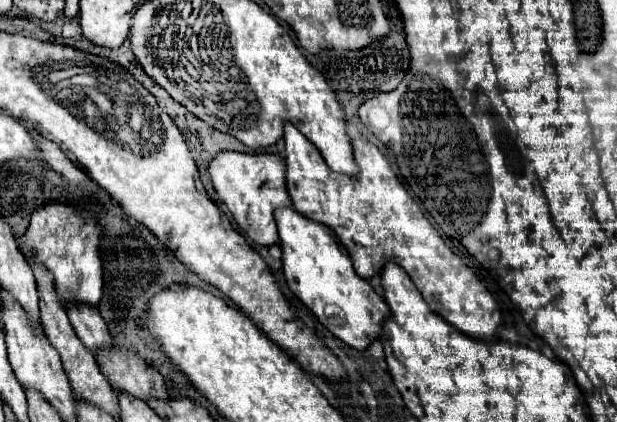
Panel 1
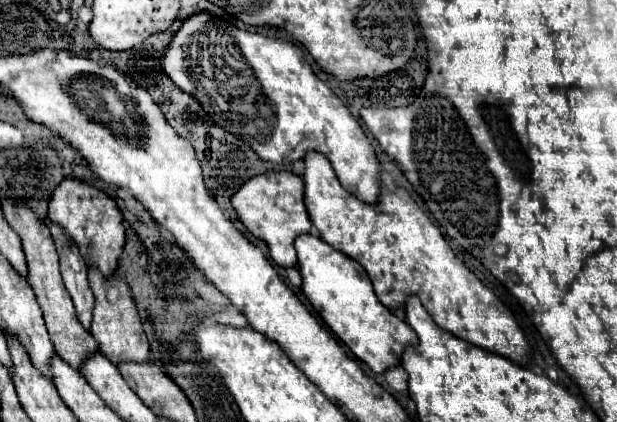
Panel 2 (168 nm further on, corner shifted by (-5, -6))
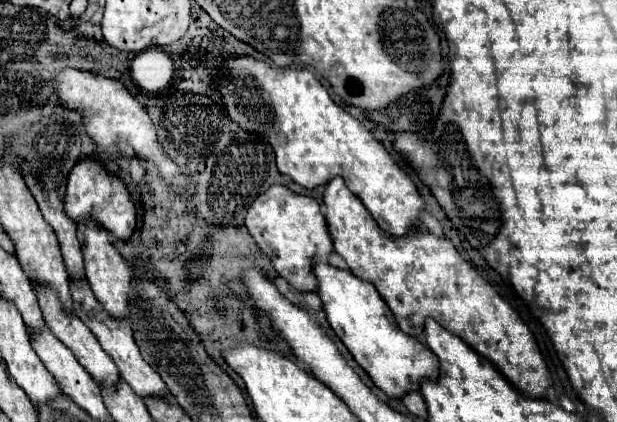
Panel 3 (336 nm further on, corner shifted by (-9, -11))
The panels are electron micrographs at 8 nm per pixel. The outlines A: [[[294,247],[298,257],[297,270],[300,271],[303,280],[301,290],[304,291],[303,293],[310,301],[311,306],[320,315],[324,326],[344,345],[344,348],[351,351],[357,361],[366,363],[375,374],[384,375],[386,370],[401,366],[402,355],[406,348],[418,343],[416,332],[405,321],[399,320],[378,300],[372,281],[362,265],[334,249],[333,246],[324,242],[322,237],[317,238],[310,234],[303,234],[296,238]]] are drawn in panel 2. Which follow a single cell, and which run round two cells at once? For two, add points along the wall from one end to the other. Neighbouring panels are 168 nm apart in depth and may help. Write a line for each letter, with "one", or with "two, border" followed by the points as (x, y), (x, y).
A: one

